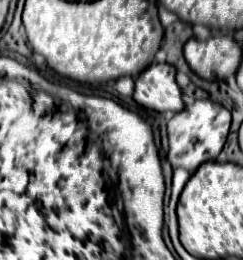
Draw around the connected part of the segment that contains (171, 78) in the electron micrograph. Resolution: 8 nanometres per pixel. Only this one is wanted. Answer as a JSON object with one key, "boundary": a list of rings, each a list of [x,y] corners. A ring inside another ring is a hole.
{"boundary":[[[151,64],[135,80],[133,100],[155,112],[181,112],[181,88],[175,82],[175,68],[171,64]]]}

